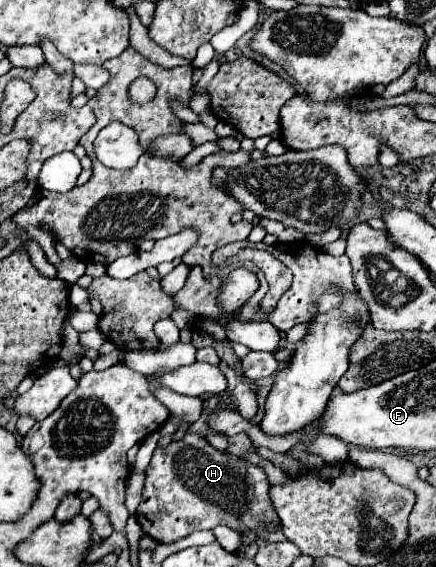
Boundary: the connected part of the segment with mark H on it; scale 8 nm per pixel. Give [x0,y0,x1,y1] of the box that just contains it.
[136,431,278,543]

